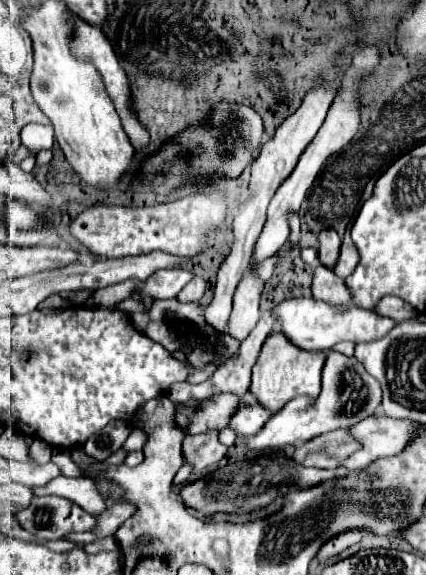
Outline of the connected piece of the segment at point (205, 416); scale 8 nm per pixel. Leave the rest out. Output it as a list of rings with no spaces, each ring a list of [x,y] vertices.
[[[247,391],[243,397],[235,393],[221,393],[213,401],[203,401],[203,405],[197,407],[195,411],[185,409],[185,413],[191,419],[189,433],[203,433],[205,429],[217,429],[217,425],[221,425],[223,429],[229,425],[231,417],[237,413],[239,407],[255,407],[255,405],[259,403],[251,391]]]

